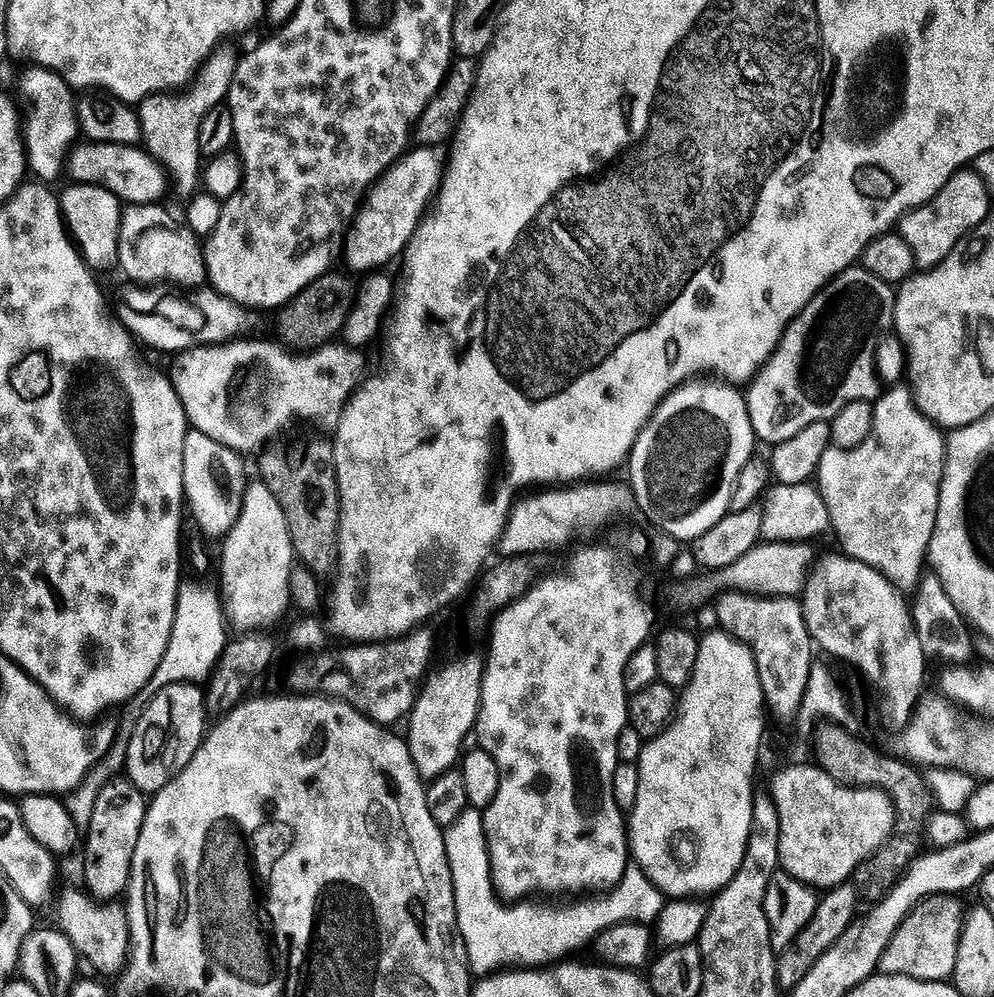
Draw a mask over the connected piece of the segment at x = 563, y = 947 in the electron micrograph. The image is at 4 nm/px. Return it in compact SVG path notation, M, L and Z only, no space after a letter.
M469 806L445 831L444 845L454 882L458 926L468 951L469 969L477 977L483 978L497 970L505 969L507 966L539 968L551 965L553 962L567 957L564 956L567 952L582 947L587 940L588 943L595 941L601 929L604 928L604 920L608 920L608 916L604 916L604 908L592 908L592 904L588 904L588 908L584 908L584 904L581 902L580 908L573 908L570 902L531 904L531 899L528 898L521 899L519 902L505 902L492 885L488 839L484 829L484 813L481 809Z

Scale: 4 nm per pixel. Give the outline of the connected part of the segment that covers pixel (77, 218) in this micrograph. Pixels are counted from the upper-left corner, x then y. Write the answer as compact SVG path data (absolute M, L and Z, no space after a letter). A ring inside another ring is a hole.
M73 183L59 197L60 211L64 213L65 225L76 245L84 263L97 273L107 268L117 267L120 251L120 218L122 215L122 201L110 190L101 188L98 184Z

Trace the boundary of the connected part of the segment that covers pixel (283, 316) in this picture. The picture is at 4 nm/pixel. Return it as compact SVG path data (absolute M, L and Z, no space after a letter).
M339 270L327 272L293 297L279 309L276 332L281 341L292 350L311 350L332 342L341 335L348 312L356 299L358 284L351 275L343 276Z

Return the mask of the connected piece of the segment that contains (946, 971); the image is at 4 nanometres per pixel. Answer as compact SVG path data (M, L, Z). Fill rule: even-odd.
M939 894L928 897L912 909L894 934L896 956L900 956L900 964L892 964L892 956L888 956L888 960L881 957L879 971L884 973L888 968L908 968L908 976L916 972L919 980L947 981L955 970L966 911L965 905L960 905L956 900L959 899L955 895Z

